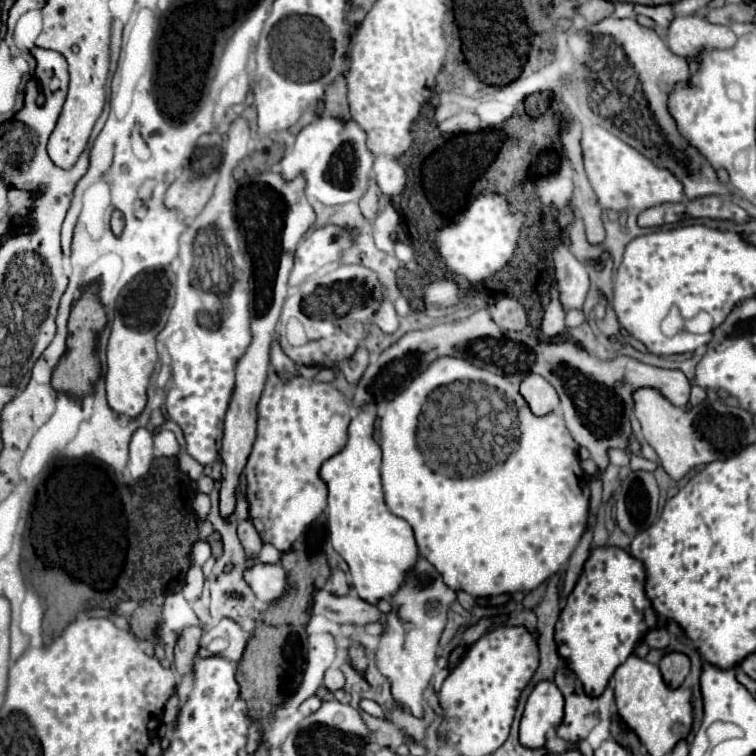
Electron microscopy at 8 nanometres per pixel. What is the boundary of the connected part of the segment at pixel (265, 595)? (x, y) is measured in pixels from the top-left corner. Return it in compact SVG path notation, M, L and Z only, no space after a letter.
M255 562L251 568L243 570L243 580L249 584L253 594L265 604L271 604L271 600L283 596L283 588L287 588L287 576L281 564Z

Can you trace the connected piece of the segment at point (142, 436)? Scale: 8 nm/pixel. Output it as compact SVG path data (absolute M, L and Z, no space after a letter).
M137 428L129 442L129 474L133 480L147 474L147 468L153 460L153 434L147 428Z

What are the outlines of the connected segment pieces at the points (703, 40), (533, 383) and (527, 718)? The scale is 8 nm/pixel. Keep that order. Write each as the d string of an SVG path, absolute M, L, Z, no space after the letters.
M701 14L675 16L667 30L669 50L677 56L689 58L699 52L699 48L731 48L737 36L729 26L711 24Z
M527 374L521 382L521 396L527 400L535 416L545 416L555 412L559 406L559 396L555 388L539 374Z
M539 682L527 698L519 726L519 742L525 748L543 748L547 732L563 722L563 694L553 682Z

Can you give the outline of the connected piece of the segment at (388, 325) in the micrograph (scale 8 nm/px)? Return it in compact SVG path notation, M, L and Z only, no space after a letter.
M387 298L381 300L381 306L377 308L377 312L373 314L371 320L387 334L391 334L391 332L395 332L399 328L399 316L397 316L397 312L393 308L393 302L389 302Z

